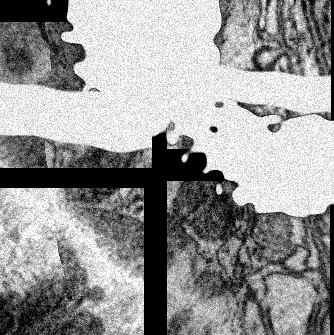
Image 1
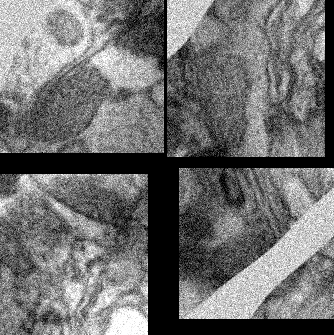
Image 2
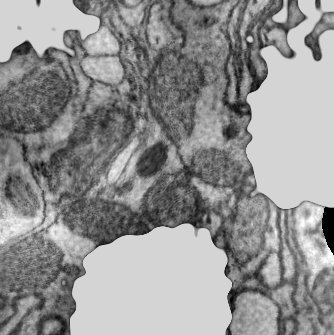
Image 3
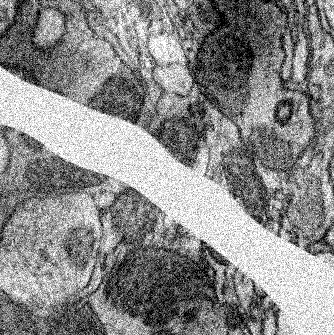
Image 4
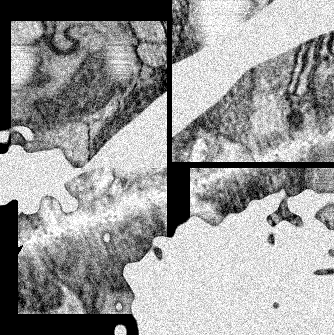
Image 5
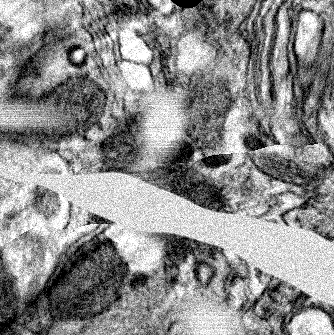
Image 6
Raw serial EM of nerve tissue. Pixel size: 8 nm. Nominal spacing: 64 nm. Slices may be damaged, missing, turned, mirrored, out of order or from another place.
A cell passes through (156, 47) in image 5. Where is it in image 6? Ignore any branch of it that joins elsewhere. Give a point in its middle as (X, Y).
(138, 77)

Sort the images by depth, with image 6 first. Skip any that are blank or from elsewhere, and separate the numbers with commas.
6, 2, 3, 4, 1, 5

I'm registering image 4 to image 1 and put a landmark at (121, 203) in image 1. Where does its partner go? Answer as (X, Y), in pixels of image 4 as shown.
(164, 234)

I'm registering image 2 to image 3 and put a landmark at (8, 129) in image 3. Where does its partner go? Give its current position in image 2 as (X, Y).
(217, 277)

